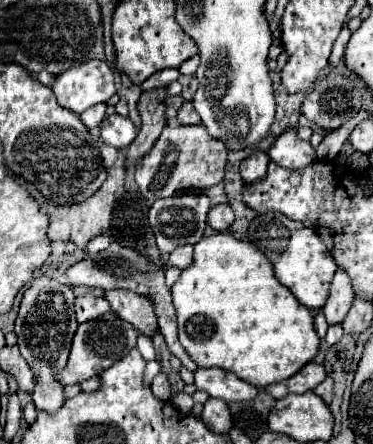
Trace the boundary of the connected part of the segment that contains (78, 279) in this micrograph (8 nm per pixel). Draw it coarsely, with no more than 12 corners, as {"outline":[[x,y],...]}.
{"outline":[[112,243],[68,269],[86,287],[152,297],[160,331],[188,371],[198,365],[178,341],[166,269]]}

